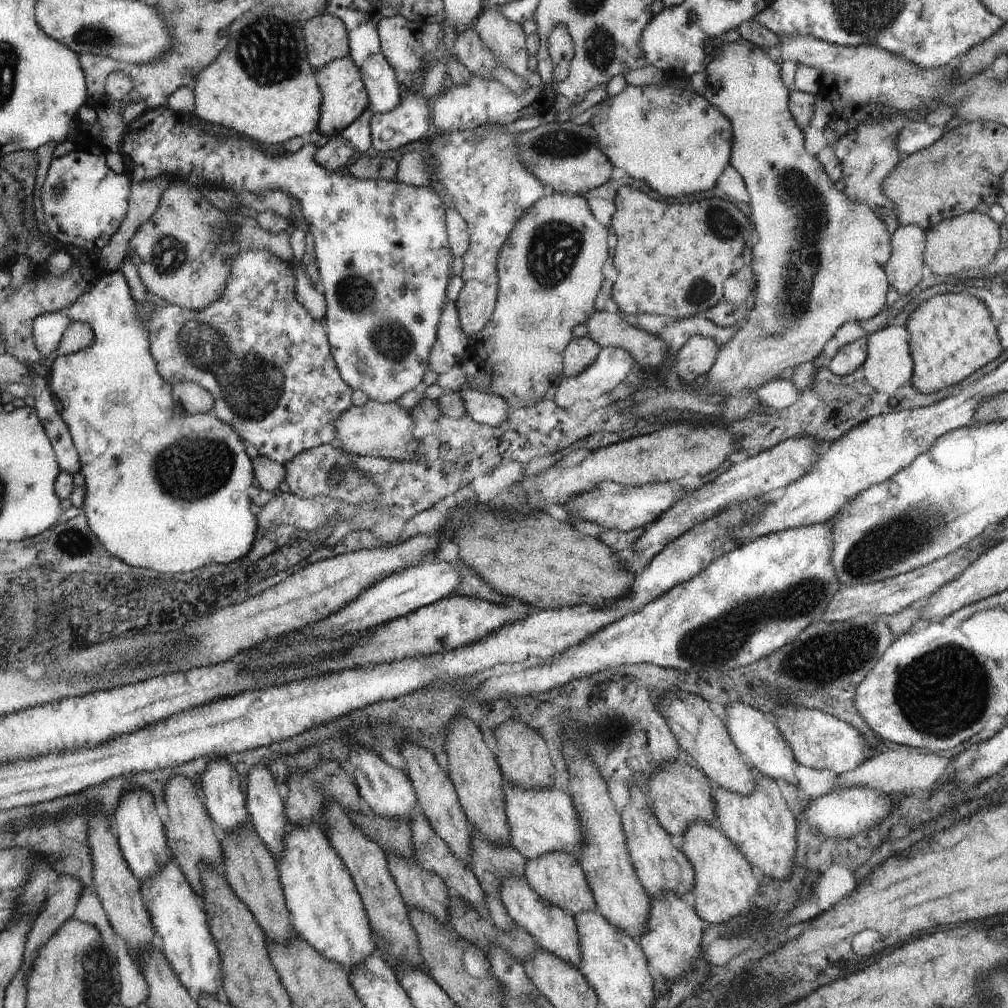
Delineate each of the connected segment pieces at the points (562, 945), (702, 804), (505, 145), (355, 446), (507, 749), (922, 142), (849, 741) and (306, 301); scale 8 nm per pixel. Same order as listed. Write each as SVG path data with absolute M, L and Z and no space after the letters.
M512 874L508 880L504 880L502 888L500 888L500 900L502 900L502 904L504 904L504 908L508 911L510 918L522 930L526 930L532 938L535 938L539 948L554 954L556 958L564 960L566 964L578 968L578 964L582 960L582 952L580 952L580 942L578 942L580 938L578 938L578 931L572 914L566 914L562 908L542 900L530 888L525 876L514 876Z
M680 761L666 762L647 779L647 783L643 789L650 793L653 800L652 814L669 835L682 836L686 828L696 820L720 830L714 814L716 810L712 800L712 782L701 770Z
M467 128L465 131L442 131L437 134L436 131L430 135L428 150L434 156L436 174L442 178L442 186L448 192L448 196L454 202L454 208L460 213L460 216L466 221L470 235L470 244L468 250L463 254L464 268L461 273L464 286L455 300L458 309L458 318L462 332L470 338L478 334L490 320L498 294L498 270L496 262L498 254L508 238L508 234L514 229L514 224L526 214L541 197L544 192L542 182L532 176L520 156L520 144L516 142L518 136L516 133L500 132L498 128L488 128L483 134L476 136L475 128Z
M368 399L362 406L350 406L336 418L334 426L338 430L338 436L333 444L344 452L360 456L382 456L396 461L408 461L414 458L415 452L412 448L408 448L415 439L412 434L414 423L409 411L398 406L396 401L381 403Z
M508 719L504 724L500 724L494 730L494 738L496 745L500 751L497 757L498 766L502 771L503 777L507 784L514 784L520 788L552 788L554 786L554 776L556 776L556 769L550 760L549 745L538 736L538 732L530 730L524 722L518 722L516 719Z
M923 120L908 122L896 138L896 152L902 157L910 156L938 142L944 133L944 127L934 128Z
M778 706L774 712L774 724L784 742L790 746L794 760L799 765L816 770L828 770L836 776L842 772L850 772L867 761L868 756L863 750L869 746L862 734L846 722L824 712L794 706Z
M292 260L296 274L296 298L310 312L310 316L322 322L326 316L326 303L320 287L312 284L299 262Z

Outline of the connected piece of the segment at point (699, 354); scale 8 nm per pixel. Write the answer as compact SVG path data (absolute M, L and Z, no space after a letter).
M692 336L677 353L678 378L683 384L695 384L697 378L710 372L718 353L719 348L714 340Z

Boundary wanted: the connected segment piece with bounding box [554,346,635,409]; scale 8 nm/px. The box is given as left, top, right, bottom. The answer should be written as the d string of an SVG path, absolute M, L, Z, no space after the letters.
M618 346L601 348L598 358L586 370L576 376L570 376L570 378L564 377L560 381L556 394L554 394L554 402L564 409L577 401L593 402L603 394L610 395L619 385L628 381L634 364L634 357L628 354L624 348L618 348Z

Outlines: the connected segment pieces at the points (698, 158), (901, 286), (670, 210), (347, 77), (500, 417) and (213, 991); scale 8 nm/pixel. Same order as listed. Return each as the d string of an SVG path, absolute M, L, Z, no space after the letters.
M661 85L634 86L626 88L616 96L606 96L598 103L596 114L588 123L598 132L598 148L604 152L613 167L628 172L628 177L642 180L665 198L676 198L680 194L692 196L708 192L716 186L716 180L726 170L734 140L730 120L718 112L701 94L690 87L676 90L674 87Z
M899 226L890 240L892 254L885 264L887 281L899 296L906 296L922 280L926 235L918 226Z
M629 186L617 189L614 203L617 209L609 228L616 234L612 260L618 276L613 282L611 295L621 314L660 314L683 319L704 313L720 303L724 281L735 272L733 262L738 254L742 255L746 234L755 234L755 225L734 204L724 200L668 204L653 200L648 194Z
M350 55L342 60L332 61L315 72L314 78L316 78L323 96L317 131L324 136L334 137L341 134L366 108L369 108L367 91L362 82L362 74L360 74L358 66L352 62Z
M465 386L459 393L466 415L472 417L472 420L488 426L500 426L508 418L510 406L506 404L506 400L489 390L476 390Z
M171 857L168 864L152 878L140 880L140 890L160 949L166 956L180 984L193 995L216 996L222 1004L229 1000L222 988L220 954L210 934L208 915L203 909L203 900L194 892L180 866Z

